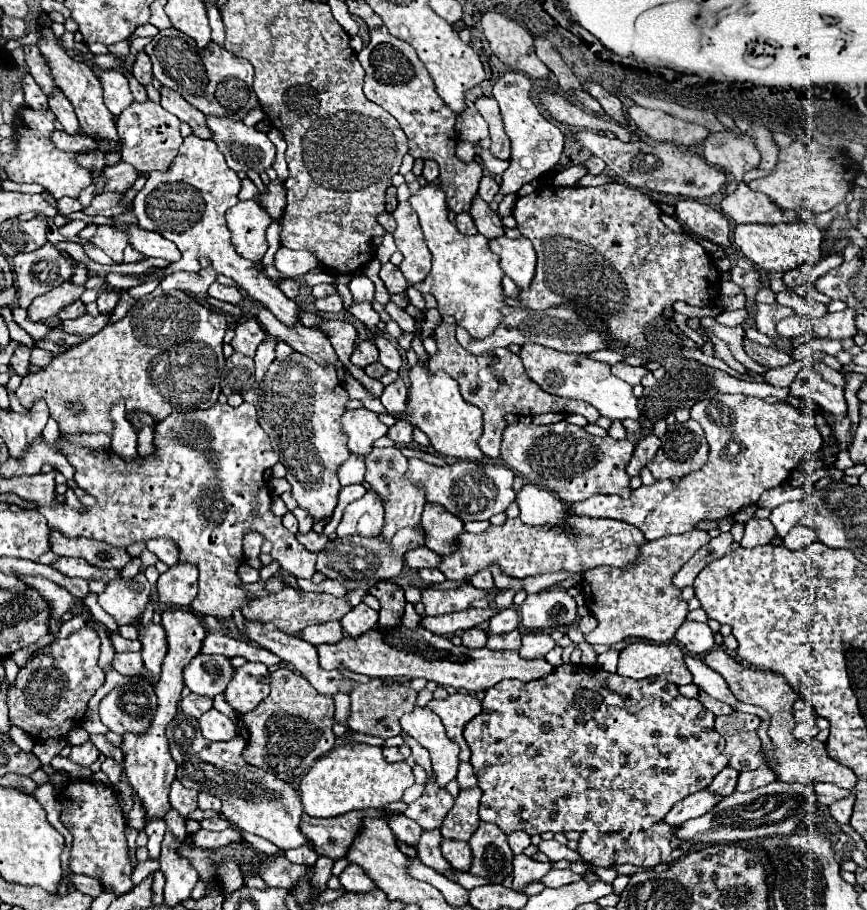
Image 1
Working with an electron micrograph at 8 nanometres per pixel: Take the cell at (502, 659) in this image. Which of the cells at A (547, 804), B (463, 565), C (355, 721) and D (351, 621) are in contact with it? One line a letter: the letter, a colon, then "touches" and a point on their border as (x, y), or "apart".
A: touches (520, 679)
B: apart
C: touches (391, 678)
D: touches (361, 634)

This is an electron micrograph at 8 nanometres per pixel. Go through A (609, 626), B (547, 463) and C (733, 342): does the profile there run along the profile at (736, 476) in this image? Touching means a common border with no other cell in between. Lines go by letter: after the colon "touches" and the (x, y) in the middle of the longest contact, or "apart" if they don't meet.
A: touches (671, 534)
B: touches (602, 493)
C: apart

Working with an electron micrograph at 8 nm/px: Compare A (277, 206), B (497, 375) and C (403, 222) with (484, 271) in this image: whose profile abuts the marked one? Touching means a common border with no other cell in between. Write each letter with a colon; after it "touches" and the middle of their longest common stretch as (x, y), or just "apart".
A: apart
B: touches (453, 317)
C: touches (425, 241)

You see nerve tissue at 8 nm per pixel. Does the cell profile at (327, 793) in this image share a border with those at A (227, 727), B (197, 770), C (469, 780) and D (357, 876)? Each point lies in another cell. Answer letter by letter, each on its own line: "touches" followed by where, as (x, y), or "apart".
A: apart
B: touches (301, 801)
C: apart
D: apart

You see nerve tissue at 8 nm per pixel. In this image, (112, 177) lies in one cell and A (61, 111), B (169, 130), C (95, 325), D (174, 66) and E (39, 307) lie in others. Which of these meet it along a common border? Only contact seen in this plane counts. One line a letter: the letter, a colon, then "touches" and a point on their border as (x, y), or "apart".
A: apart
B: touches (130, 164)
C: apart
D: apart
E: apart

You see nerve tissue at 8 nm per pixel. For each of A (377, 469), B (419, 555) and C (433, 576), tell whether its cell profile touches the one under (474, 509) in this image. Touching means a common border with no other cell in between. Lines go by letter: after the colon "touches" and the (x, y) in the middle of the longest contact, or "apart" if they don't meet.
A: touches (413, 482)
B: apart
C: apart

